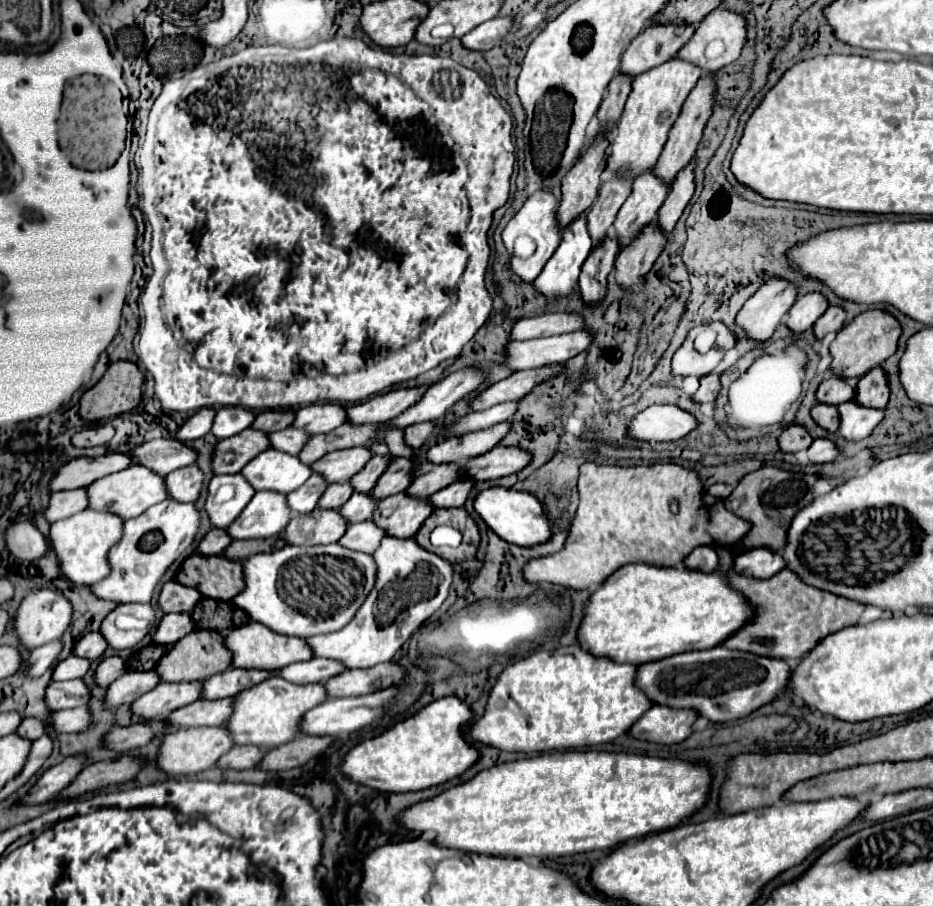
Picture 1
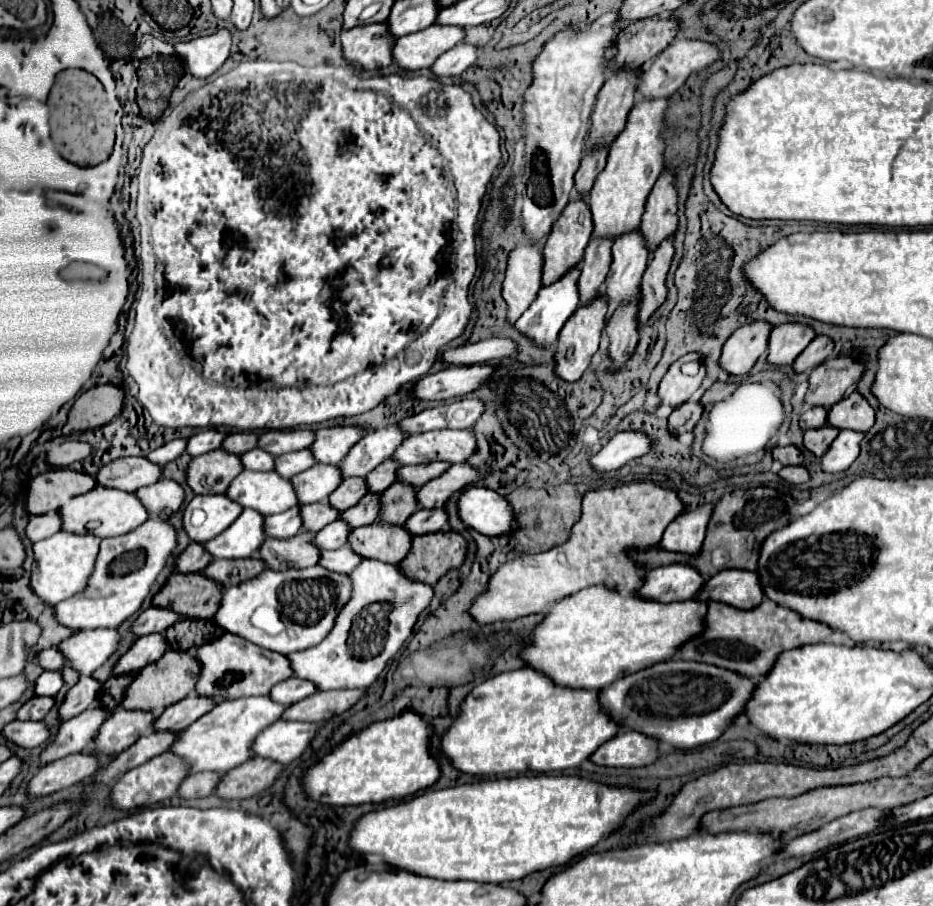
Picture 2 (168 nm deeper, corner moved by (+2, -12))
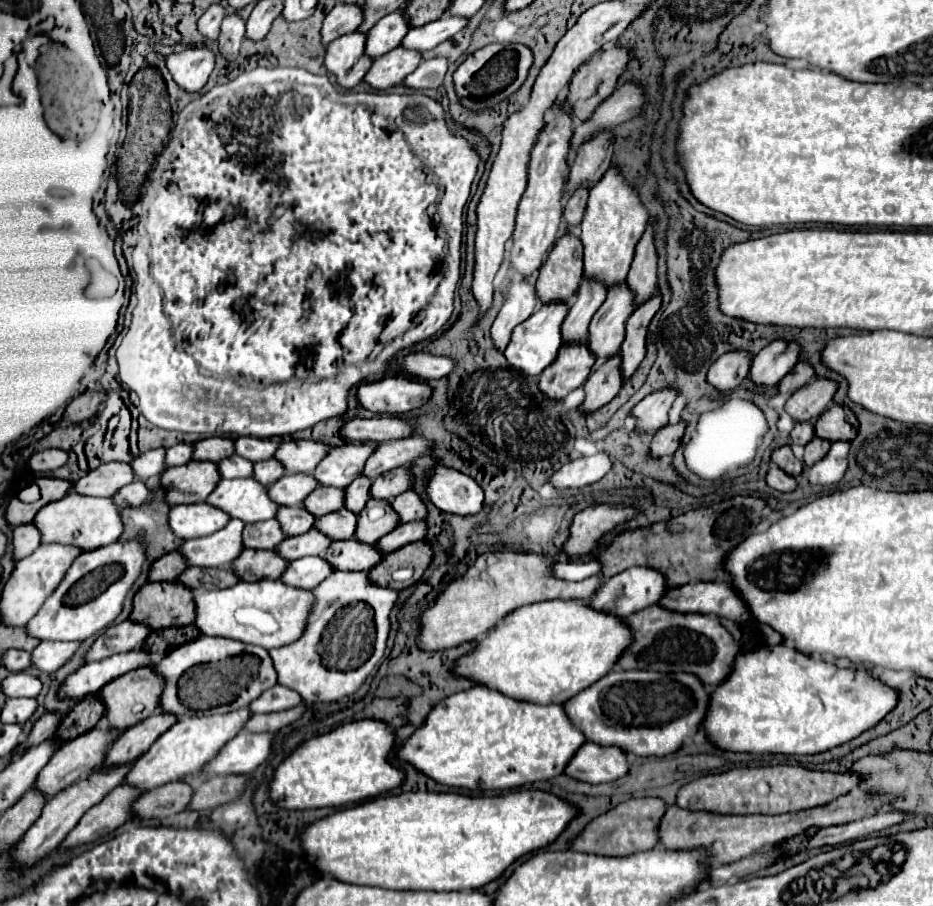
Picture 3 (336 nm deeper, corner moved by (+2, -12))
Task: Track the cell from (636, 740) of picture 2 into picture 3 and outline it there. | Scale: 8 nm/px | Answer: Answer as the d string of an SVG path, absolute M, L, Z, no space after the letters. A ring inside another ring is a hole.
M586 741L566 765L564 773L584 783L610 783L628 773L628 757L618 747L600 747Z

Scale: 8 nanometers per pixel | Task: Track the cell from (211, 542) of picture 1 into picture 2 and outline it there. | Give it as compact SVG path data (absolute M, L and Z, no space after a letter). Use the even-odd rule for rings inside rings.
M192 541L178 557L176 561L176 573L200 573L208 567L212 561L212 555L204 549L202 543Z

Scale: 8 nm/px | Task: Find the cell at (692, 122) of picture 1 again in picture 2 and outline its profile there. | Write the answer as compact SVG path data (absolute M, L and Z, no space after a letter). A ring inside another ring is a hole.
M664 169L648 195L640 229L646 237L646 245L650 251L662 239L672 235L678 225L678 191L674 181L676 175L670 169Z

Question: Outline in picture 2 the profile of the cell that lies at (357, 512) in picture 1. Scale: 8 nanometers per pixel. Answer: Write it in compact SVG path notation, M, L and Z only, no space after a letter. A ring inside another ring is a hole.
M336 519L332 521L328 527L324 527L322 531L318 531L314 535L316 545L324 551L324 549L340 549L348 543L352 527L344 521L344 519Z

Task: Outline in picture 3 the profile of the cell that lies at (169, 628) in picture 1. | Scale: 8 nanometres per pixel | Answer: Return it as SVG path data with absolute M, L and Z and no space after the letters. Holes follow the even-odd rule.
M138 647L134 651L112 655L96 663L86 663L62 681L56 695L60 699L84 699L86 695L98 693L100 687L108 683L108 679L116 679L116 675L124 675L124 671L148 665L148 659L150 659L148 651Z

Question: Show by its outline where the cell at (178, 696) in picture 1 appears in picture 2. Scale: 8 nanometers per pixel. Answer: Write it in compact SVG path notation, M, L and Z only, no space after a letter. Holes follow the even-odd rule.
M118 707L110 719L104 721L104 727L98 731L96 753L100 755L114 755L128 749L136 743L138 737L148 733L154 725L152 711L128 711Z

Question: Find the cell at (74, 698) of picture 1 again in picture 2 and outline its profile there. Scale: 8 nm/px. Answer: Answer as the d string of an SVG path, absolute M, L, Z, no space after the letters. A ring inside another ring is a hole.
M32 697L32 699L18 711L18 719L22 719L22 721L26 721L26 719L30 719L30 721L40 721L40 719L44 719L44 717L50 713L52 707L54 707L54 697Z

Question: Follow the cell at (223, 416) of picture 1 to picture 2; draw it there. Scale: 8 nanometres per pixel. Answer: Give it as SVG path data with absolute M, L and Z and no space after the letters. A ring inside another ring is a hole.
M204 429L200 433L196 433L194 437L188 439L188 447L186 451L192 455L192 457L198 457L198 455L204 455L208 451L214 451L218 447L222 447L224 439L228 437L226 431L218 431L218 429Z

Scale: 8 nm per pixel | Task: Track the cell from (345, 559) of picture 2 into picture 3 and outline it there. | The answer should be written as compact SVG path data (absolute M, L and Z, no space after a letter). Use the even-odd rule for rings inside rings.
M304 557L304 559L290 561L280 581L290 587L312 589L318 583L322 583L330 573L332 573L332 567L328 567L328 563L324 563L322 557Z

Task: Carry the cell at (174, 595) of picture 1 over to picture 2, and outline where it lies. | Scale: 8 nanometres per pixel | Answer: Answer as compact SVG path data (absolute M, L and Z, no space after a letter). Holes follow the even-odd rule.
M150 607L144 613L140 613L140 617L136 619L134 633L138 637L150 635L150 633L166 633L166 629L172 627L178 619L180 619L180 615L176 611L172 611L172 609Z

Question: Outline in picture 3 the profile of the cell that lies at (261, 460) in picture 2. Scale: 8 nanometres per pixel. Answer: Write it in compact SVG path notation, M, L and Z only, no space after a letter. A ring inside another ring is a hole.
M232 455L228 459L222 459L218 463L218 471L222 479L236 479L236 477L250 477L252 475L252 463L240 459L238 455Z

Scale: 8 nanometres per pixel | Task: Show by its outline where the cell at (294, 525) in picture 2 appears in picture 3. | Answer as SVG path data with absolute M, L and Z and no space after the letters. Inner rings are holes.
M276 519L246 525L242 531L244 549L274 549L276 543L280 543L280 539L284 539L284 533Z

